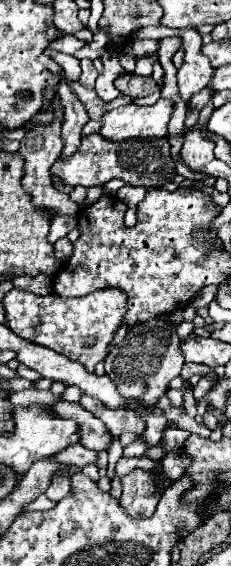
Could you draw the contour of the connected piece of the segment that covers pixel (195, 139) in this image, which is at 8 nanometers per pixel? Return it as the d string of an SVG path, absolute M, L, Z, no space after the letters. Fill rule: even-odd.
M206 124L196 126L194 130L188 130L184 134L184 144L180 154L186 166L196 172L214 160L214 140L208 136L210 136L210 130L206 128Z

